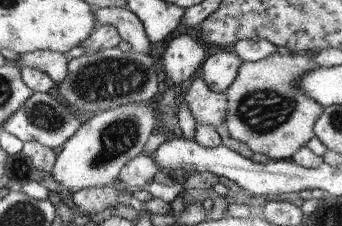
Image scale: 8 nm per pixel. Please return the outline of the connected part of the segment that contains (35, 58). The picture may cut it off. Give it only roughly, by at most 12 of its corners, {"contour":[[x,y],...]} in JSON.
{"contour":[[48,50],[19,53],[19,69],[34,68],[54,82],[67,74],[67,56]]}

